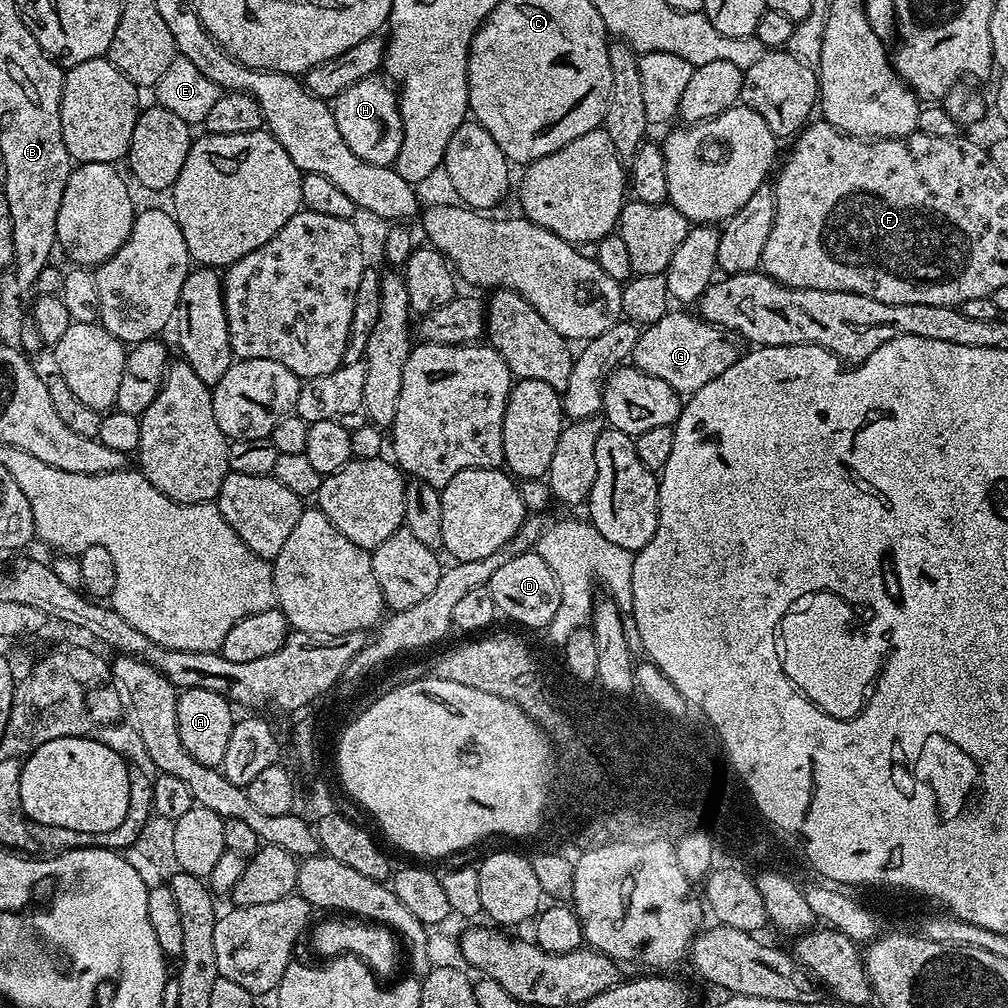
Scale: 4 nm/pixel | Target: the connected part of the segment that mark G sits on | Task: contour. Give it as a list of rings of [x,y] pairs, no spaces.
[[[670,310],[658,318],[658,322],[647,325],[638,342],[634,342],[630,364],[650,374],[650,378],[662,378],[675,392],[691,394],[702,390],[706,382],[714,382],[718,374],[730,370],[730,366],[740,360],[742,341],[737,332],[709,324],[695,315],[687,316],[684,312],[687,311]]]

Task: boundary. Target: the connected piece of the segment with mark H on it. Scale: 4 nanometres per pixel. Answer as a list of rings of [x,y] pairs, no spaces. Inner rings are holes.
[[[383,75],[367,76],[354,86],[342,90],[331,105],[334,114],[334,122],[338,122],[338,130],[345,140],[346,146],[371,164],[385,166],[395,165],[398,158],[398,150],[402,146],[404,137],[404,123],[400,117],[400,102],[398,92],[383,80]]]

